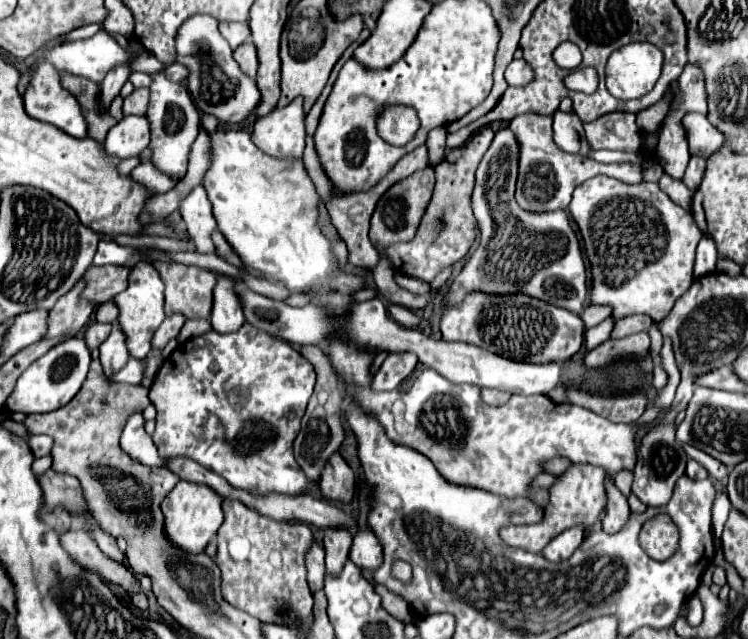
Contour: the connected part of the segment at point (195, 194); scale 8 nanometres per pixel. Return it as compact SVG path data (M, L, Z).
M195 185L179 203L179 213L185 221L185 227L197 245L199 253L215 253L211 234L217 229L212 213L212 205L207 199L203 185Z

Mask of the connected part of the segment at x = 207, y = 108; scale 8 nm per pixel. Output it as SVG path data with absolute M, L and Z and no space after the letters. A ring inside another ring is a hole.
M193 15L185 21L177 33L177 63L189 65L187 89L193 97L193 103L201 113L217 117L221 123L239 125L247 117L255 115L255 109L261 101L261 91L253 77L241 73L241 67L233 59L229 43L221 37L217 21L207 15Z

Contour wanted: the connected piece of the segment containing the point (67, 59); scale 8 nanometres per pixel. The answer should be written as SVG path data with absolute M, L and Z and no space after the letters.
M99 31L91 39L83 39L83 41L61 41L57 45L49 47L47 51L43 51L43 55L41 55L39 61L53 63L59 73L69 73L69 75L77 75L77 77L85 77L89 81L101 83L105 79L105 75L107 75L109 69L113 69L119 63L129 63L129 55L127 55L125 49L121 49L117 45L117 41L109 33Z

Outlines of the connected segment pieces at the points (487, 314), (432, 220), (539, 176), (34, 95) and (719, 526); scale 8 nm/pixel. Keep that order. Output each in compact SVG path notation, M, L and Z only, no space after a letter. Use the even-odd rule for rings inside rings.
M473 291L473 293L467 293L467 297L461 303L449 305L443 309L439 329L441 329L441 335L445 341L471 343L471 345L477 345L491 353L497 353L501 357L509 357L513 361L527 361L527 363L559 361L561 363L579 351L579 347L583 343L585 325L577 313L569 313L567 309L549 305L545 301L537 301L535 297L525 297L525 293L513 293L513 295L505 297L505 295Z
M483 127L463 147L449 149L445 159L435 165L435 175L437 175L435 191L417 227L415 237L405 243L393 243L389 247L383 247L383 253L389 257L397 273L411 275L429 283L443 267L455 265L459 259L463 259L469 253L479 233L477 219L473 217L473 207L471 207L475 171L477 165L481 163L481 157L489 149L491 141L493 141L491 127Z
M523 113L517 115L511 123L509 129L515 133L519 145L521 145L521 157L519 157L519 179L517 179L517 205L525 211L531 213L543 213L543 211L557 211L557 209L567 209L571 201L571 193L575 191L577 185L585 183L587 179L595 175L607 175L621 179L625 183L639 183L641 181L641 165L637 163L599 163L595 159L583 157L583 155L571 155L553 143L553 133L551 133L551 115L541 115L541 113Z
M49 63L37 65L37 69L31 77L31 83L23 95L23 101L25 101L25 111L29 117L43 121L43 123L49 123L49 125L55 125L57 129L65 131L71 137L77 137L77 139L87 137L87 125L83 119L81 107L77 105L77 99L71 93L65 93L65 89L61 87L59 73L53 69L53 65L49 65Z
M717 491L715 495L715 501L713 501L713 533L715 533L715 539L721 537L721 531L723 531L723 525L727 521L727 515L729 515L729 509L731 509L731 503L725 495L725 491Z

